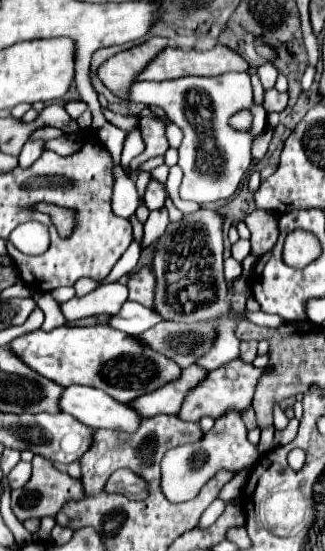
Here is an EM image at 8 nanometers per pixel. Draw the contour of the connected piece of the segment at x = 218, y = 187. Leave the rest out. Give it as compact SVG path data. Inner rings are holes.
M224 73L216 77L180 77L174 81L140 81L130 87L128 101L158 105L164 109L168 121L178 125L184 133L180 145L178 165L184 171L180 197L194 203L210 203L228 199L236 193L250 161L250 143L254 135L266 129L266 111L254 103L250 75L248 73ZM240 109L248 109L254 115L252 129L248 133L234 131L228 119Z

